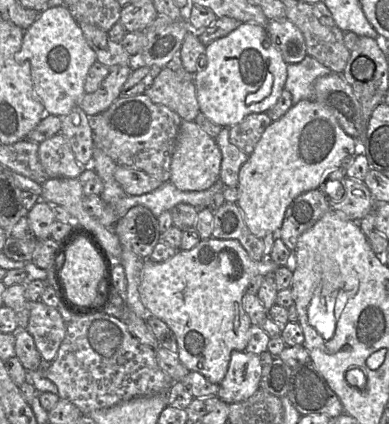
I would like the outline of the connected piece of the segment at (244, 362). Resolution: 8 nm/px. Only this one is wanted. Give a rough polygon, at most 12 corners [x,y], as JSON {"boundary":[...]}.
{"boundary":[[232,351],[217,397],[228,404],[260,387],[258,355]]}

